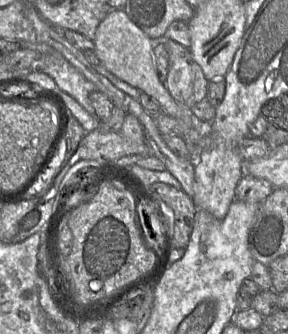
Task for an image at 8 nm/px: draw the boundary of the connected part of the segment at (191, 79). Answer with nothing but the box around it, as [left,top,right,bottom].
[153,36,209,107]

